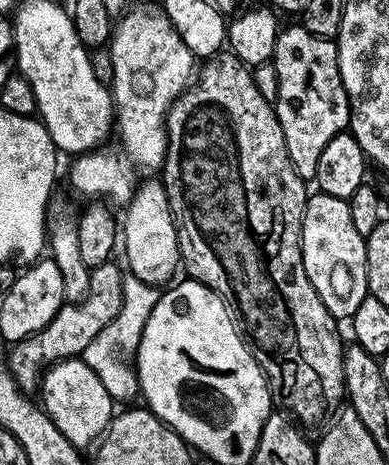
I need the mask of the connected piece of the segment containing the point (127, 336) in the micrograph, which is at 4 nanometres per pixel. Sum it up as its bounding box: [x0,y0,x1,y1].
[81,272,159,403]

